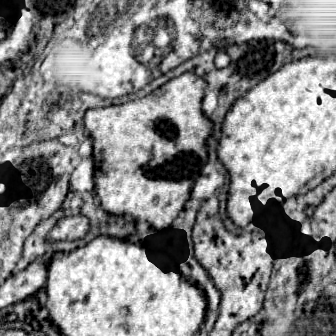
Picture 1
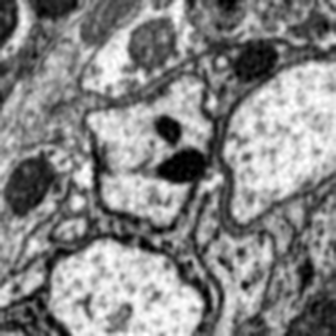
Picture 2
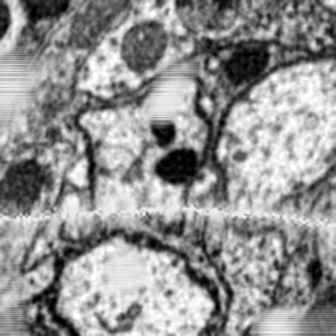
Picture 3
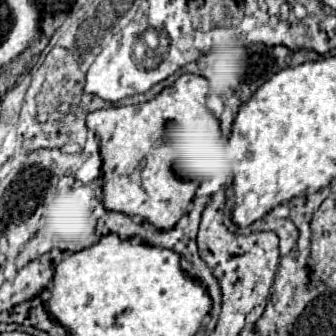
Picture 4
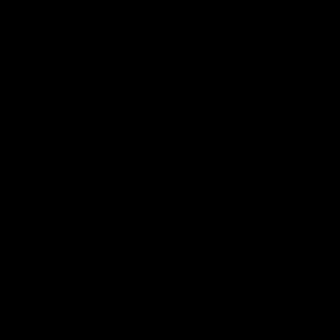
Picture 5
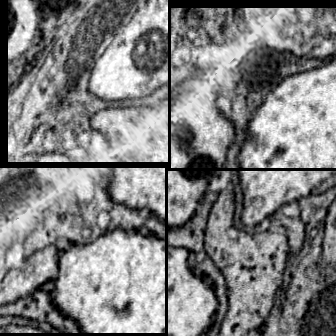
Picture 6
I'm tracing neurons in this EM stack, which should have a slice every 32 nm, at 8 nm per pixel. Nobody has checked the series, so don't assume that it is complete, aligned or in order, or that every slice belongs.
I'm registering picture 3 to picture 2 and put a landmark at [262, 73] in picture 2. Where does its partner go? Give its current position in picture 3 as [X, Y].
[254, 73]

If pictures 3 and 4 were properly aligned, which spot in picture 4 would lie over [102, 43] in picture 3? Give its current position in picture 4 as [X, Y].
[110, 43]

